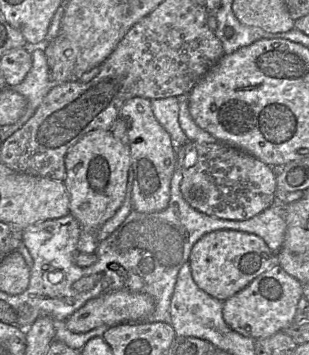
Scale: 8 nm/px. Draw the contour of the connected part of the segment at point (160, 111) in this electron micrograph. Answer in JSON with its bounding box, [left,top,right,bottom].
[151,97,189,149]

